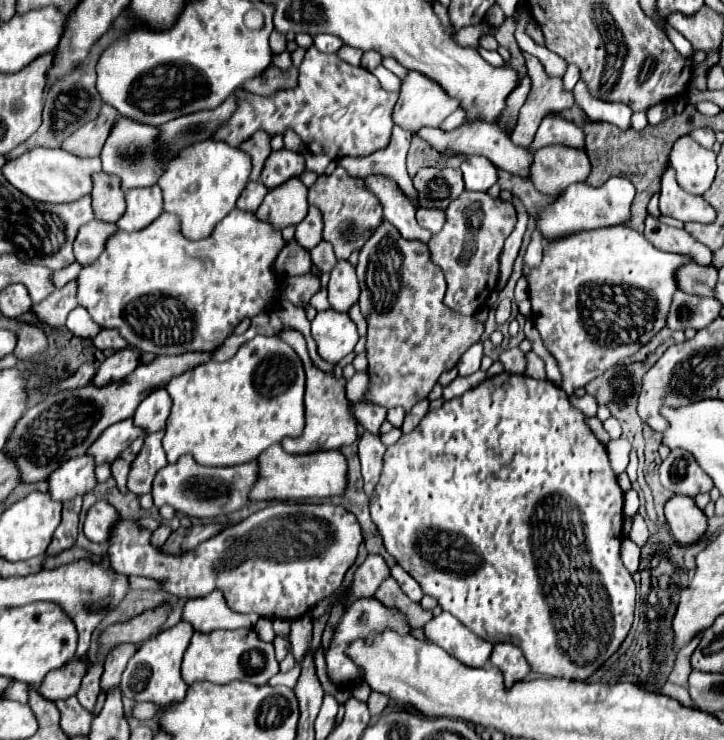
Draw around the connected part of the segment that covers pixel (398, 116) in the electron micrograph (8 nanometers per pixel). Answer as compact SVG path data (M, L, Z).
M409 71L407 77L401 83L399 99L393 107L393 123L399 125L401 129L407 129L411 133L419 131L421 127L439 127L445 117L449 117L455 109L459 109L459 101L447 97L447 93L437 85L431 83L429 79L423 79L417 71Z

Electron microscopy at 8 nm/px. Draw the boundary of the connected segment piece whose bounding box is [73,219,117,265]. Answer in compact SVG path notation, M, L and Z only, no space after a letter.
M91 221L87 225L83 225L77 233L73 251L75 251L75 259L83 265L83 263L91 263L91 259L99 257L99 251L103 251L103 243L107 241L107 235L111 235L111 231L117 231L117 225L111 223L99 223L99 221Z

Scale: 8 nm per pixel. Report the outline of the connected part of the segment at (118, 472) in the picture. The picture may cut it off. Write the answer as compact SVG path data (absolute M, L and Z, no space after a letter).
M133 443L133 445L129 445L129 447L111 463L111 475L113 475L113 479L117 481L117 487L119 487L121 493L127 493L127 487L125 487L125 483L127 483L127 471L129 471L131 461L135 459L137 451L139 451L139 445Z

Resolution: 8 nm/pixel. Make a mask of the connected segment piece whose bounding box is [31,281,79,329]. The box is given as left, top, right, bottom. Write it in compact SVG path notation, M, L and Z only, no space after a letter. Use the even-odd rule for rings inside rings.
M75 281L67 283L63 289L57 289L53 295L43 299L41 303L33 305L33 315L39 319L41 325L59 329L65 325L65 319L71 309L75 309L79 303L75 299Z

